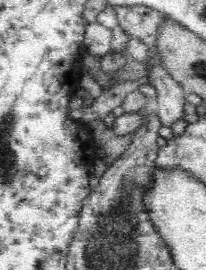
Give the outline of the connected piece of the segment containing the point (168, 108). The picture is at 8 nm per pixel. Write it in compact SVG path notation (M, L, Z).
M164 66L149 70L149 83L157 87L158 117L160 125L171 126L183 118L186 95L184 88L169 74Z

